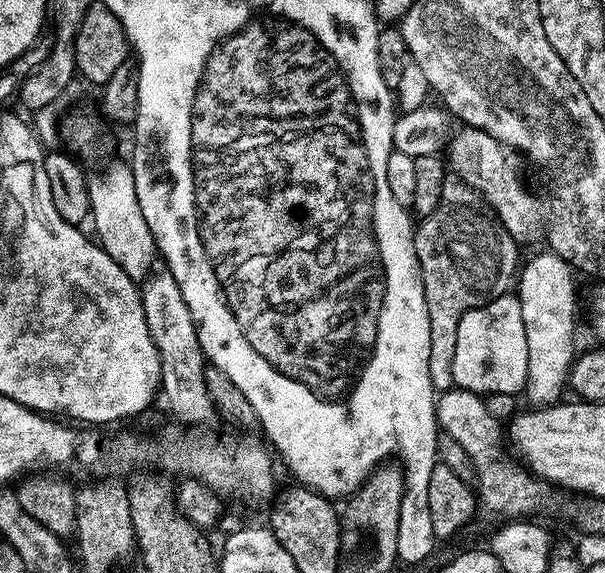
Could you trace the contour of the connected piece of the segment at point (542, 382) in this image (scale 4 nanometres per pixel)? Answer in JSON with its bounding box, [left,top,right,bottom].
[518,253,578,408]

